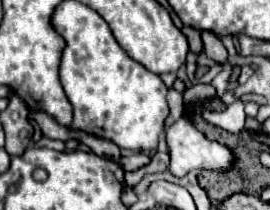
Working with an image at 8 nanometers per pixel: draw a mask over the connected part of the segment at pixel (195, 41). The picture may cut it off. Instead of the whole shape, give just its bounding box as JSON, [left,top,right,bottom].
[182,26,202,54]

